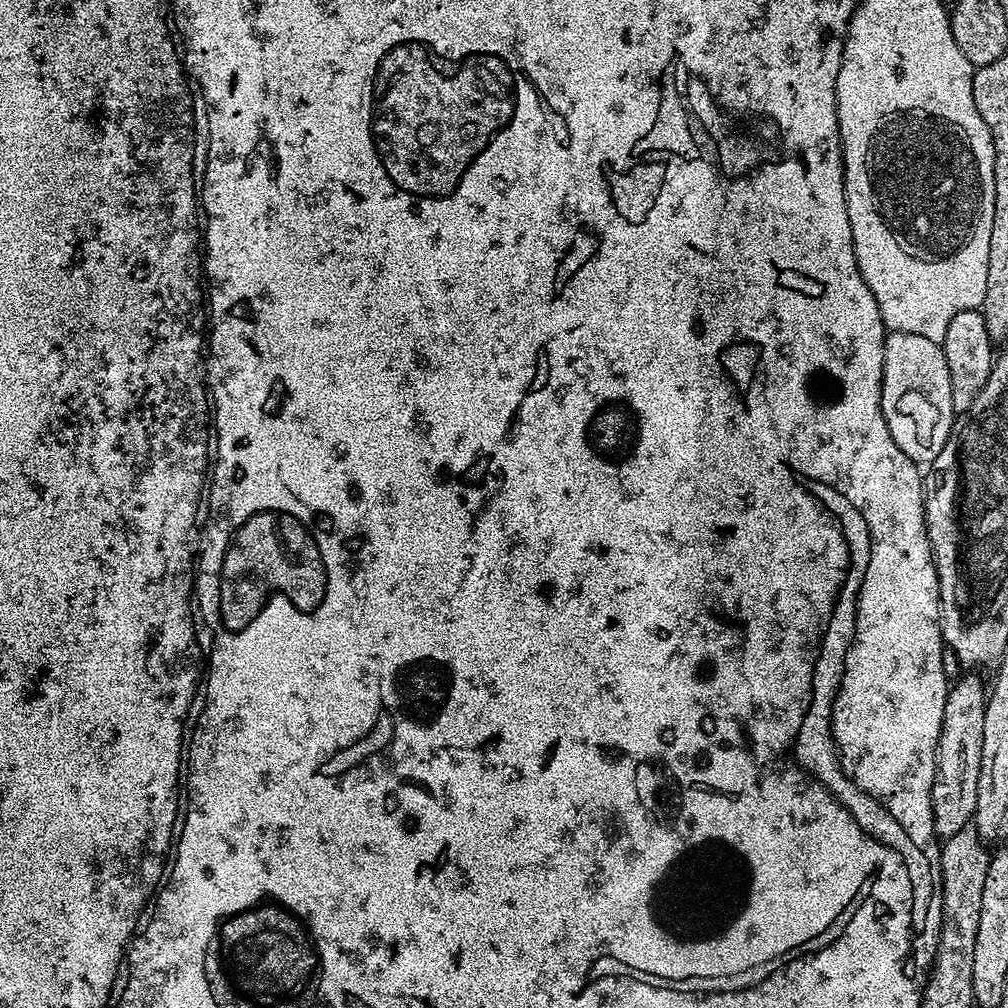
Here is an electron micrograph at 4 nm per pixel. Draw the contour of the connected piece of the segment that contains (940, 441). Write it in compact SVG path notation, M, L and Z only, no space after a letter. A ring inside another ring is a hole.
M888 332L884 337L884 381L880 405L886 424L890 426L890 434L894 442L898 442L898 450L902 450L902 454L918 466L931 465L932 460L942 454L942 446L946 446L954 423L950 402L950 366L946 366L942 345L930 342L930 338L922 338L919 334Z

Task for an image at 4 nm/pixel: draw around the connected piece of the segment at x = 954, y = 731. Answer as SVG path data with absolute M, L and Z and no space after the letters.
M964 674L948 690L942 718L940 741L936 747L936 777L932 787L932 813L937 837L947 838L972 824L974 802L978 802L978 766L982 766L982 718L989 693L979 675Z

